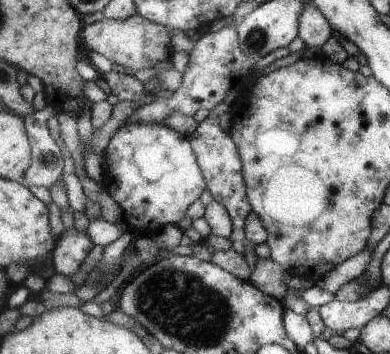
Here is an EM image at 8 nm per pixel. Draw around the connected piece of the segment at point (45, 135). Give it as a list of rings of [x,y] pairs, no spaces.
[[[47,103],[44,109],[24,118],[32,142],[32,165],[27,169],[23,180],[29,186],[45,186],[49,189],[62,178],[66,168],[63,152],[47,127],[49,118],[55,114],[57,109],[51,103]]]

